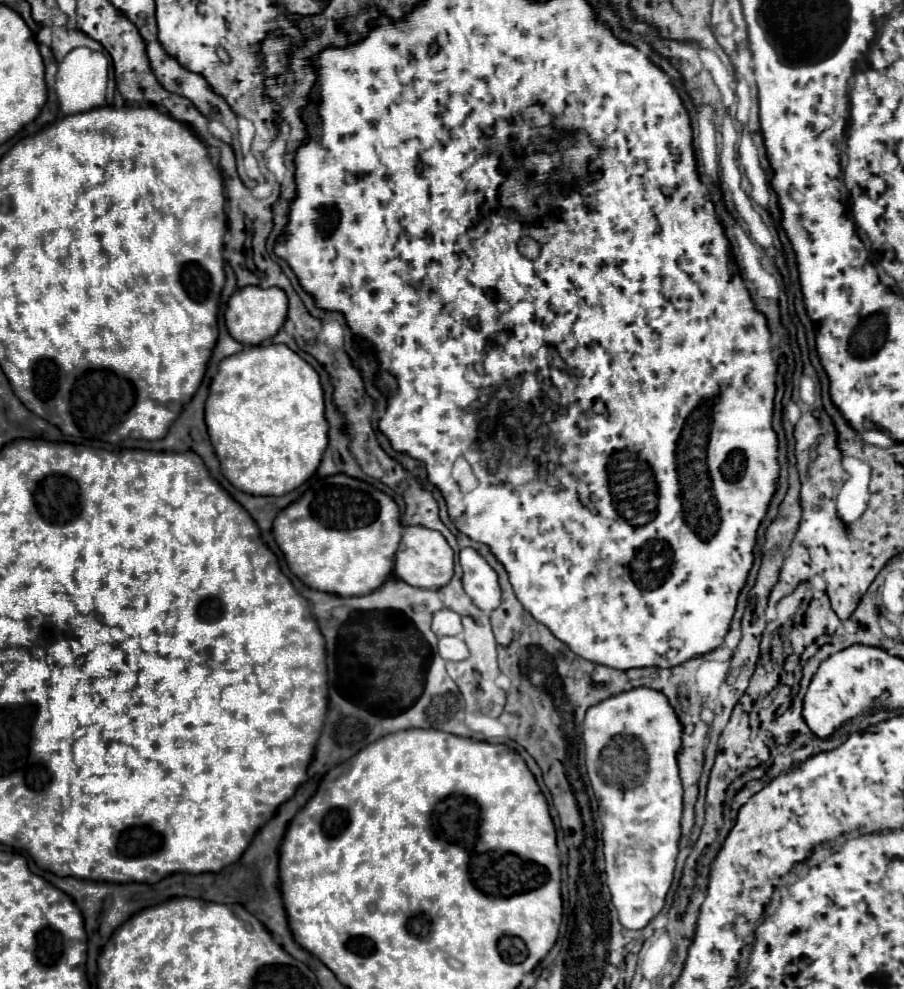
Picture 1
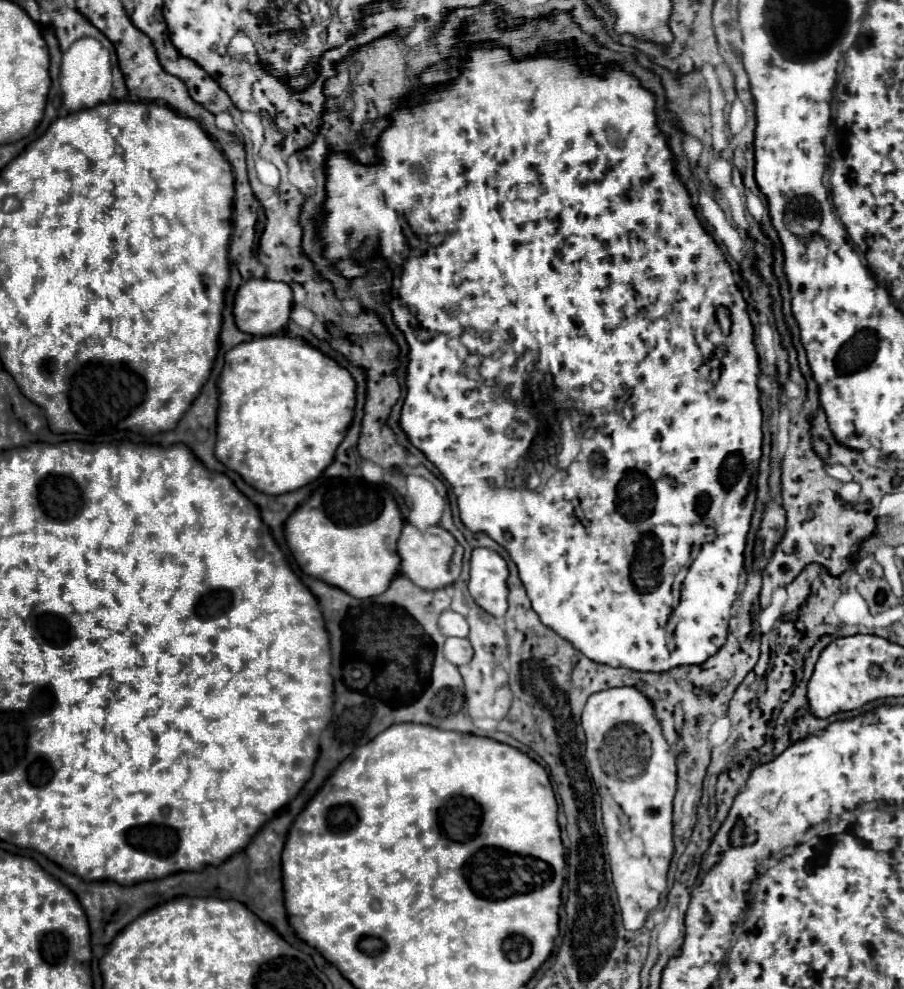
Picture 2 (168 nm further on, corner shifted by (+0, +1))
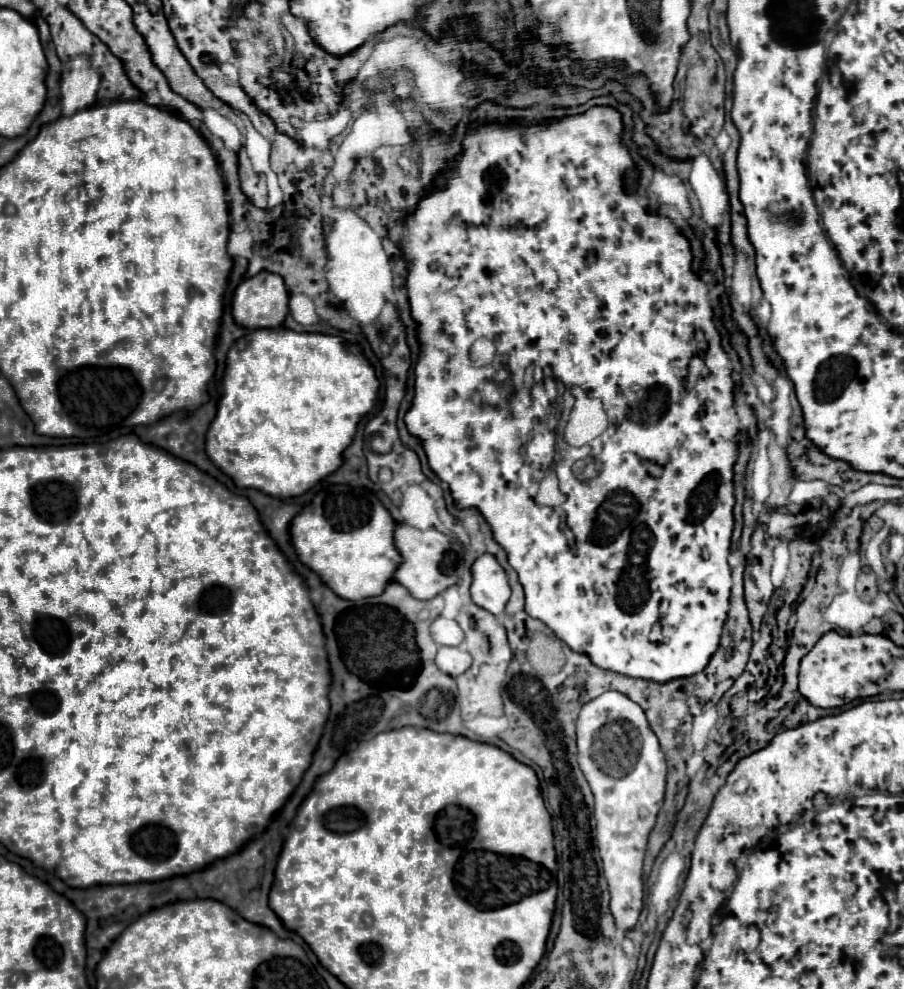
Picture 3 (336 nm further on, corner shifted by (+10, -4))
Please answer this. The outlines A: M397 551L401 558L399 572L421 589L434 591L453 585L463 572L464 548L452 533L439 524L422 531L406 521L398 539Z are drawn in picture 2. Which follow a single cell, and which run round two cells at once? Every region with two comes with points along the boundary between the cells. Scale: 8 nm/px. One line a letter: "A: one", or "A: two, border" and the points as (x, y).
A: one

